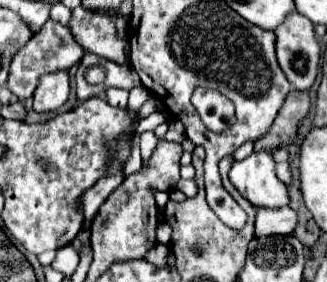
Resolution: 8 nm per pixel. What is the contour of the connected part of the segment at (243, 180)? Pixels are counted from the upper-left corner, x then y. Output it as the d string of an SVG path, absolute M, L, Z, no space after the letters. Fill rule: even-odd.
M267 151L253 153L243 161L235 161L229 179L235 189L255 207L279 209L289 205L289 191L275 173L275 161Z

